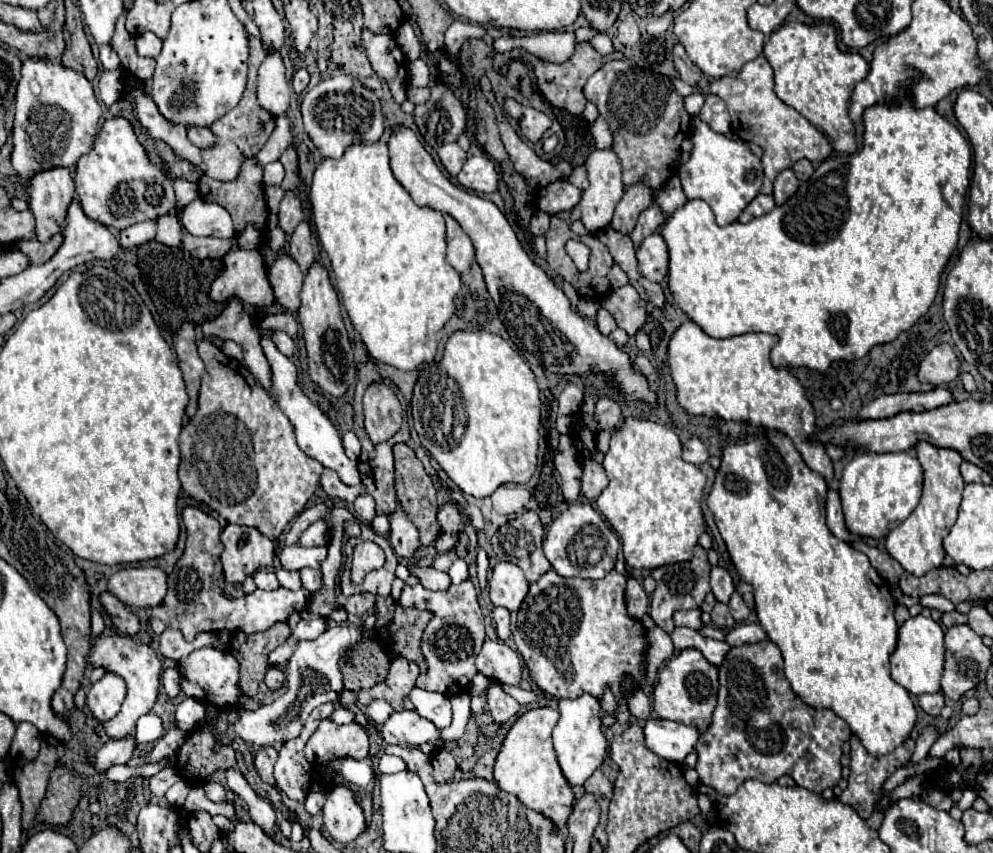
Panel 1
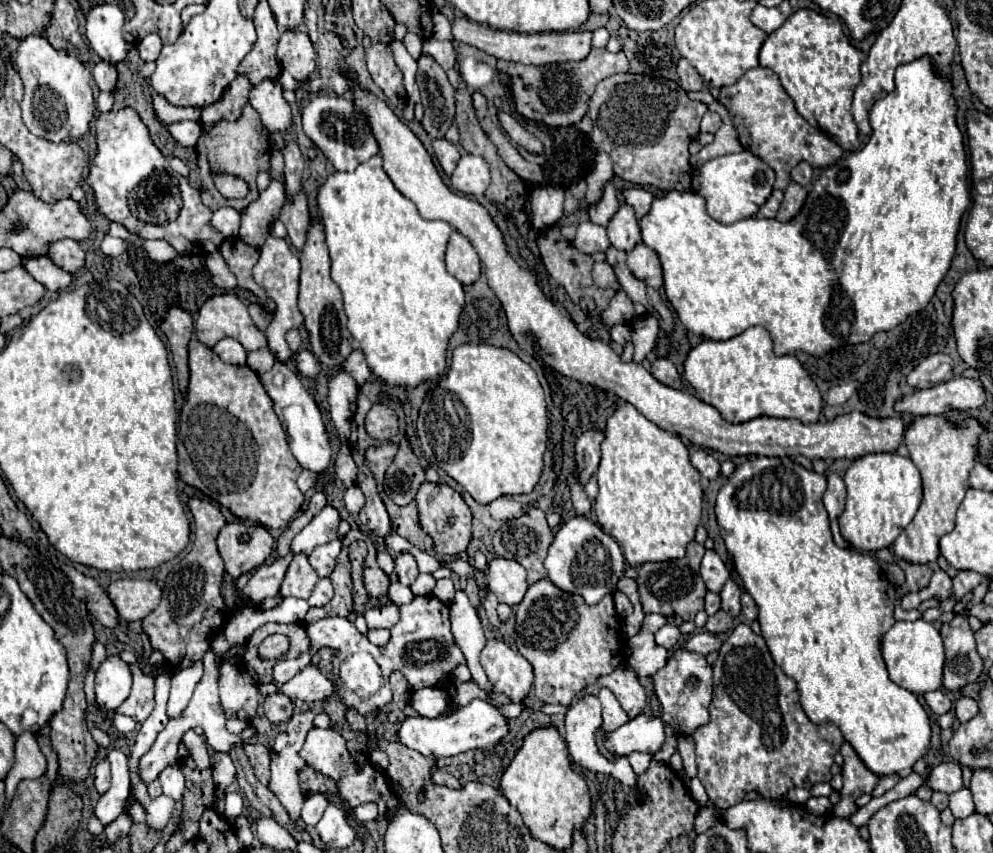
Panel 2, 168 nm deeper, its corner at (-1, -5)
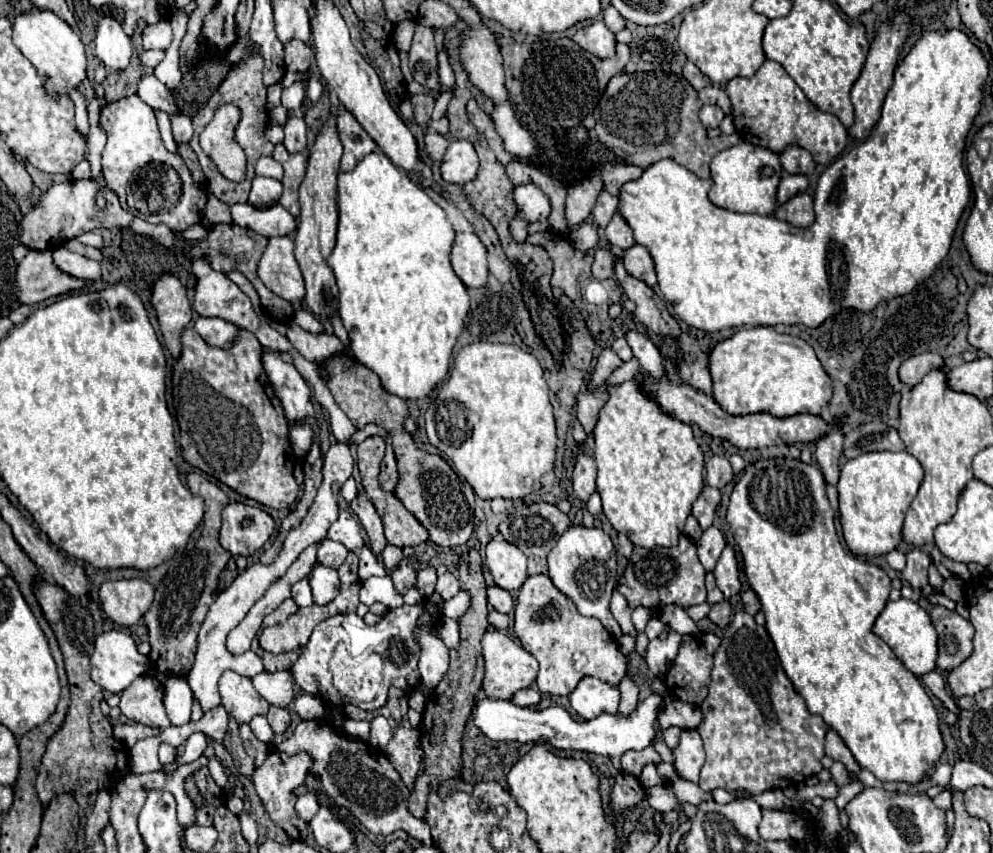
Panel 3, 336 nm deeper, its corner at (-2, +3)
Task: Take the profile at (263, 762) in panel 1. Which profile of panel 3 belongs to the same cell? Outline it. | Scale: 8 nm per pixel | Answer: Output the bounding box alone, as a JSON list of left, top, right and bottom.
[240,724,268,766]

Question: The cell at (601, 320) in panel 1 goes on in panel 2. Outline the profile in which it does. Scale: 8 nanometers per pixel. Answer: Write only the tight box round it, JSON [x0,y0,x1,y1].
[609,324,631,346]

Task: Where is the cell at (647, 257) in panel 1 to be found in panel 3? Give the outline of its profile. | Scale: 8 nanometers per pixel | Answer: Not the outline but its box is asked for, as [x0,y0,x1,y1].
[624,244,656,286]

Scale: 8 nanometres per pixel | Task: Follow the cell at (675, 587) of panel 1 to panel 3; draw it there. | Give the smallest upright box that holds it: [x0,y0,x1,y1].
[618,536,706,610]

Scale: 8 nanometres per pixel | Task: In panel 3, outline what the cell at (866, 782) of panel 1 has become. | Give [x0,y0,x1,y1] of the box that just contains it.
[824,730,860,772]

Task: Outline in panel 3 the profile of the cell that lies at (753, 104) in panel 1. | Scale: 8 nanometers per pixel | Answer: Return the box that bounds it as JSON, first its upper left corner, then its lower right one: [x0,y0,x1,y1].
[726,60,848,164]

